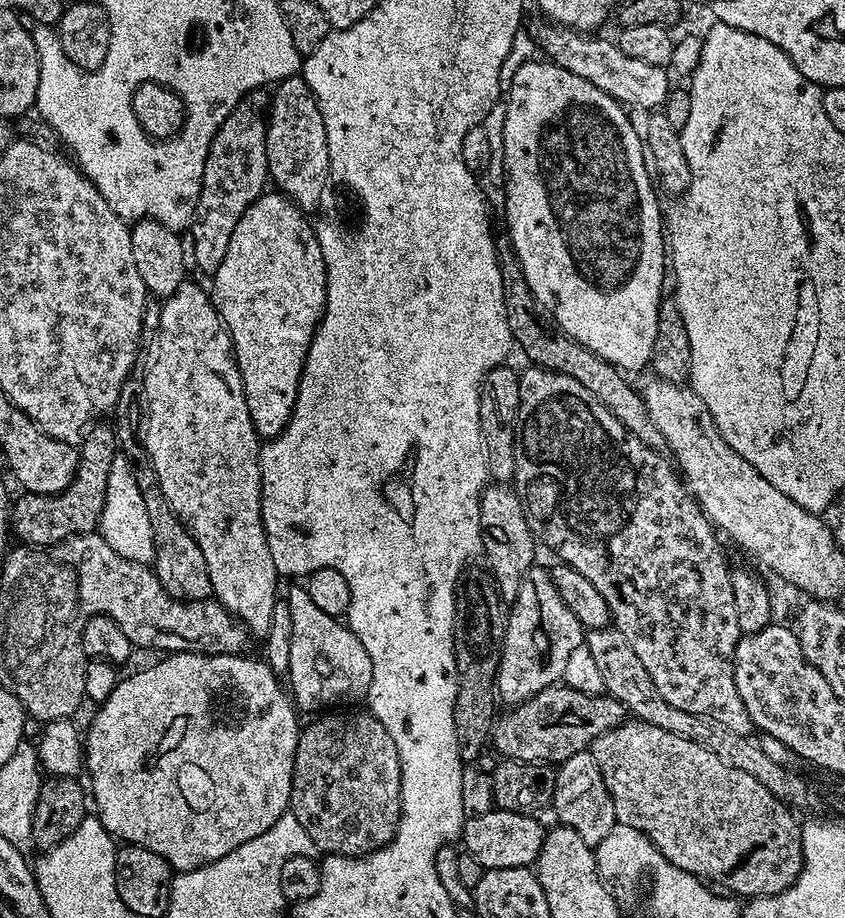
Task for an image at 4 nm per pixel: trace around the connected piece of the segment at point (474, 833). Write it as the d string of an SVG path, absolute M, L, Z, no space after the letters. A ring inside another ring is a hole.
M491 810L481 816L469 815L464 821L462 841L466 852L477 859L485 870L490 868L526 868L535 865L546 835L535 815L527 812Z

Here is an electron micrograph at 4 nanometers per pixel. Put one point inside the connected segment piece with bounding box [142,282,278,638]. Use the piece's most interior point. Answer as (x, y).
(204, 447)

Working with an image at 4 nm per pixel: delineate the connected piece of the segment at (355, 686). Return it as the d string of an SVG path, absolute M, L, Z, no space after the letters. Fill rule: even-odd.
M291 584L294 585L286 593L286 599L294 625L287 675L295 705L301 711L318 712L339 705L338 702L363 699L373 678L373 663L361 640L343 621L319 609L305 585Z

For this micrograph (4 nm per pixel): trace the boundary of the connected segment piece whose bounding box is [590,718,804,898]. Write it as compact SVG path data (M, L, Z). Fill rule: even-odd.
M635 718L625 719L616 728L604 732L592 741L590 751L598 762L598 770L602 770L610 798L614 798L617 821L648 836L663 859L704 882L713 880L724 884L728 880L727 891L740 898L773 896L796 883L804 865L804 853L800 850L801 825L796 825L789 805L770 794L758 778L729 767L698 742Z

